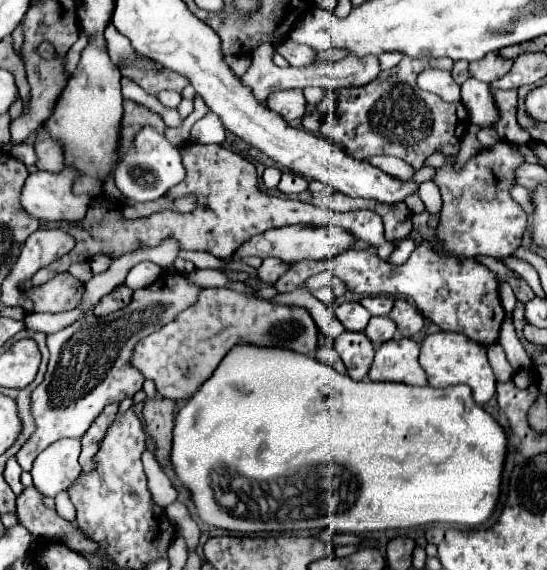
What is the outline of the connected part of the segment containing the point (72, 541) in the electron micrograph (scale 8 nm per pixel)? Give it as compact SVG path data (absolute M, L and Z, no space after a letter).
M34 487L24 489L16 497L16 515L18 521L36 537L48 537L48 541L64 543L72 551L78 553L98 553L98 545L94 541L88 541L84 533L74 523L66 523L56 515L54 509L46 509L42 505L42 495L36 493Z

